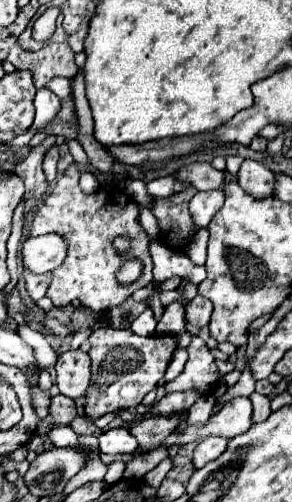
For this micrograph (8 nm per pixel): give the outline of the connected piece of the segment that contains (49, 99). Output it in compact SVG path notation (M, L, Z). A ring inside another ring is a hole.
M41 88L41 90L37 90L37 96L35 96L35 108L37 108L37 112L35 112L33 126L25 134L21 134L23 138L29 138L29 140L37 134L37 130L43 124L47 124L49 120L53 120L57 116L57 112L59 112L59 98L51 90Z

